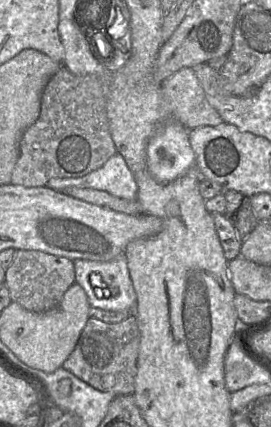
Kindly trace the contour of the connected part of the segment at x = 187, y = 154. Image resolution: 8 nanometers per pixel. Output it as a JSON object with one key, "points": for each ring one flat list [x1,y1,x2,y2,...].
{"points":[[172,119,165,121,150,138,146,156,150,175,161,184,170,183,196,168,189,130]]}

